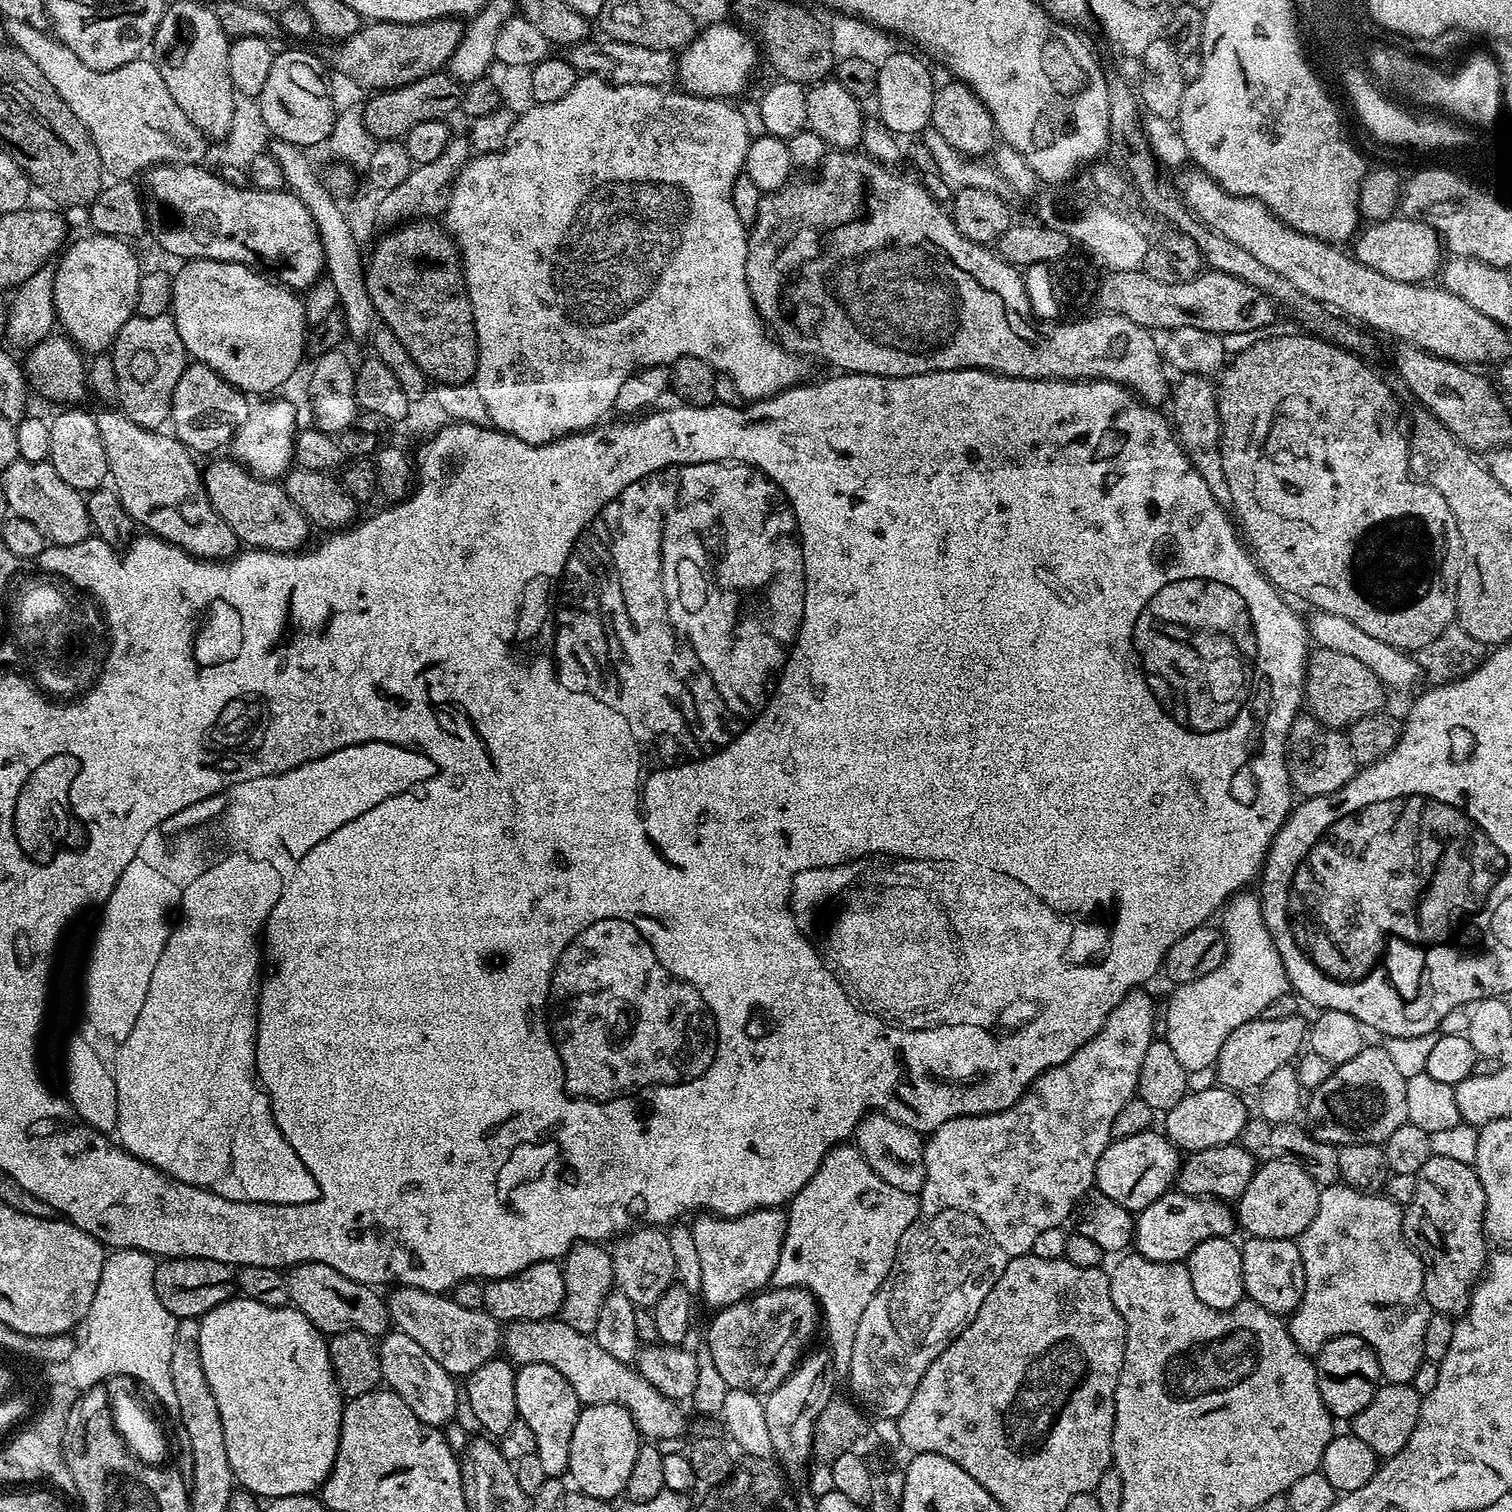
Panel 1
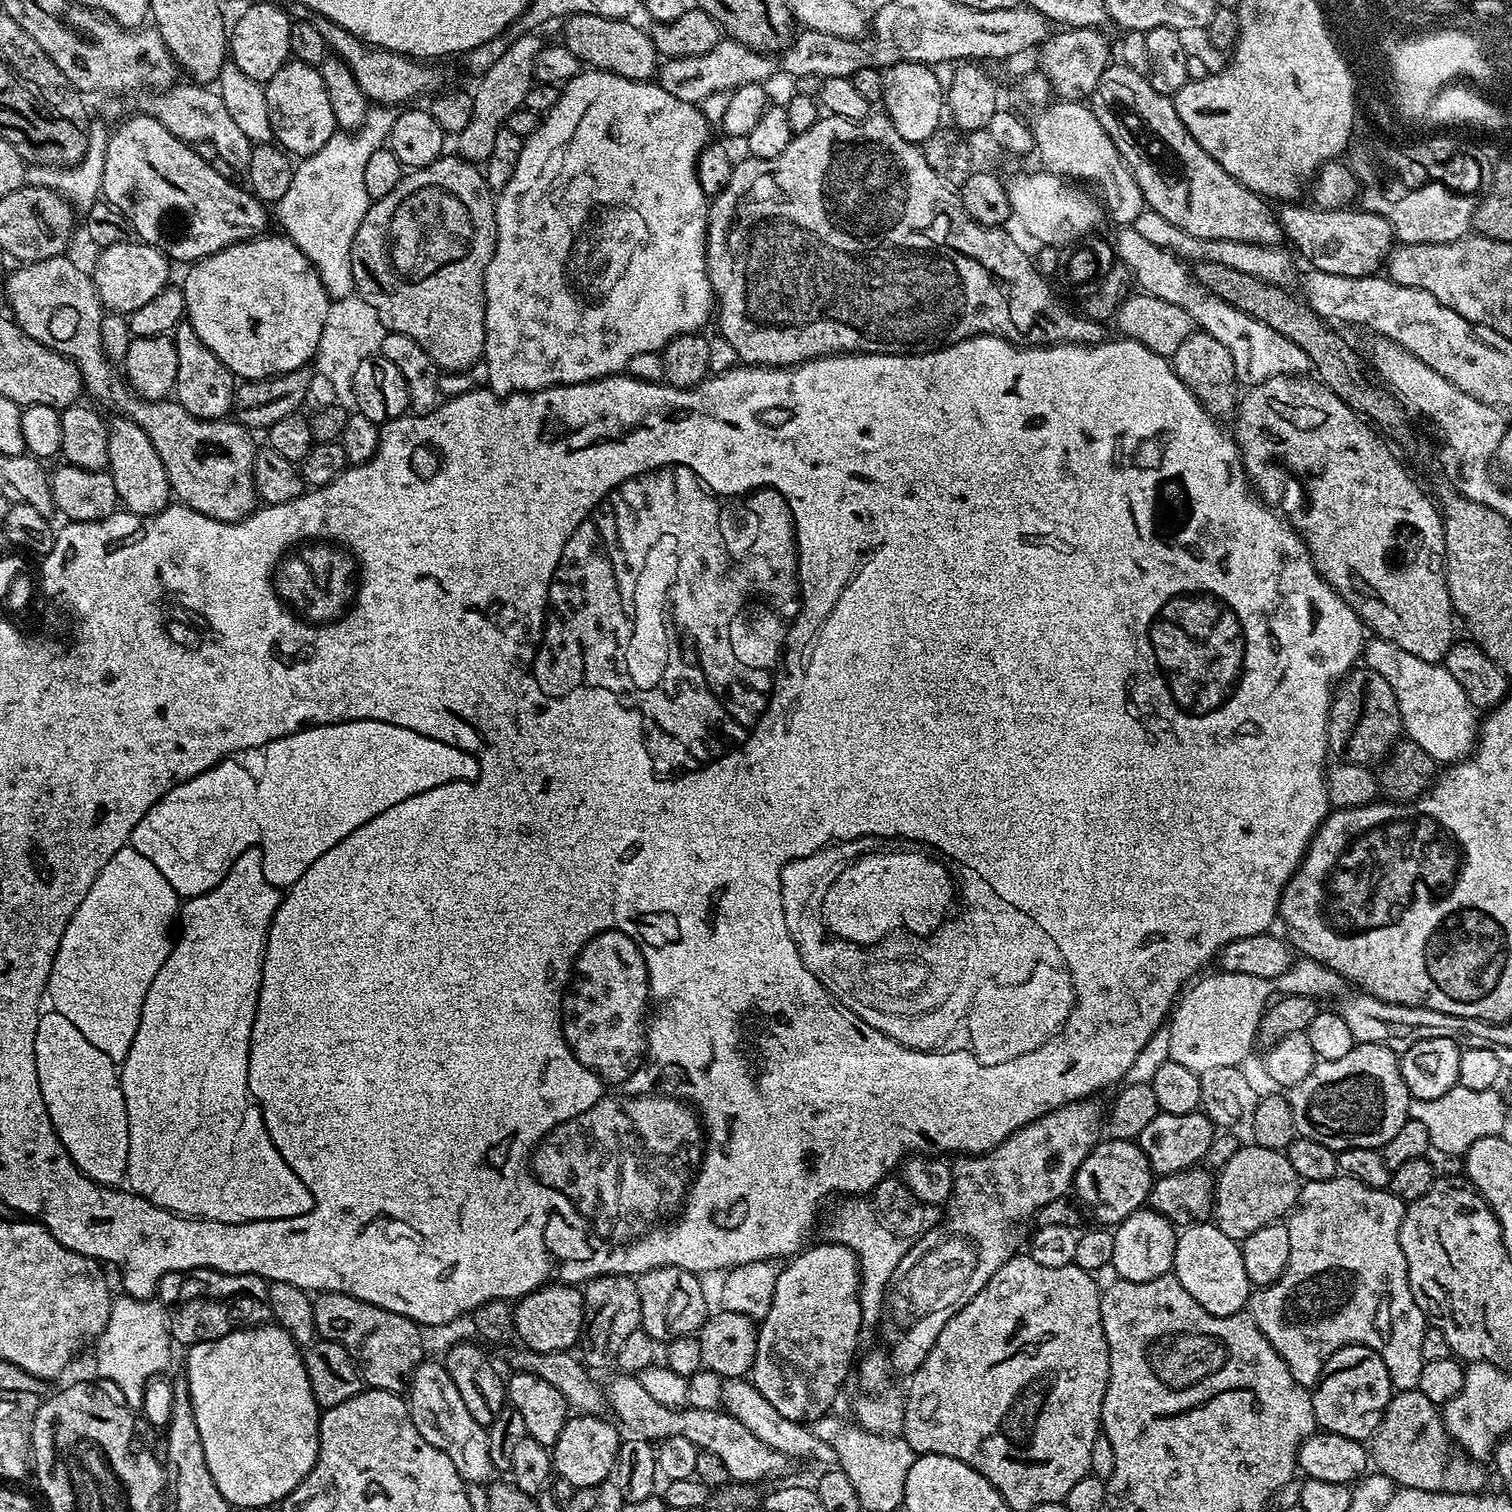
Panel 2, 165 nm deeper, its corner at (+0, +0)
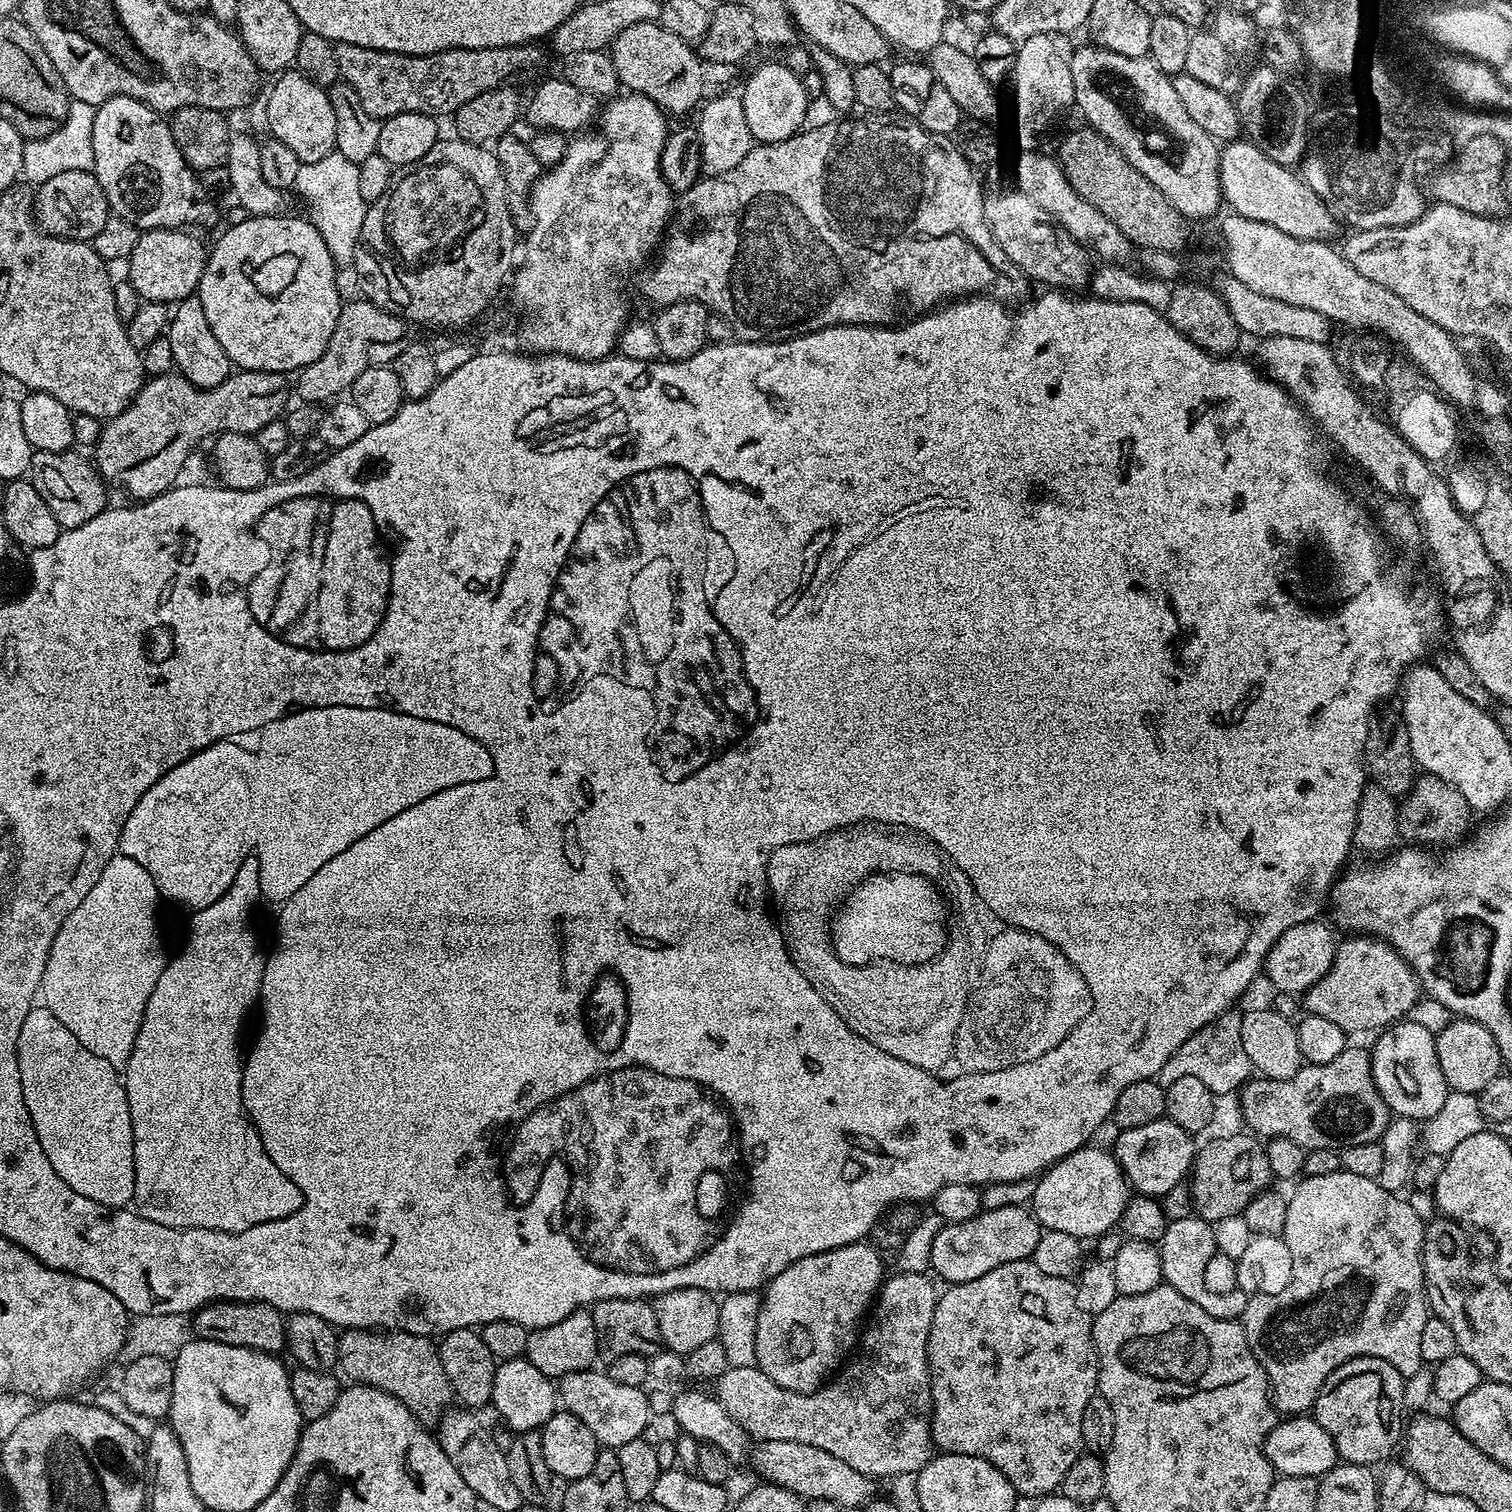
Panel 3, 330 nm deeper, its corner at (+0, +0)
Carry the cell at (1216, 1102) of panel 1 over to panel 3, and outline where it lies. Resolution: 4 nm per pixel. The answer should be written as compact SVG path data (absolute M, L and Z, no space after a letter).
M1165 1118L1146 1122L1146 1126L1125 1128L1119 1135L1114 1155L1124 1171L1124 1177L1139 1195L1162 1198L1191 1173L1198 1144L1192 1141L1195 1140L1193 1133L1182 1130L1182 1126L1173 1120Z

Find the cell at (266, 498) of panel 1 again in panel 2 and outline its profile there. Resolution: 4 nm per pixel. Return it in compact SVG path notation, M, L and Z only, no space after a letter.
M67 255L55 256L49 260L39 260L33 264L17 267L17 272L8 280L8 304L12 307L11 319L34 342L42 342L42 346L62 354L73 360L78 366L80 376L84 380L87 395L97 396L117 408L121 417L130 419L150 438L154 450L158 450L158 458L162 458L164 469L168 475L168 487L171 495L179 503L186 504L196 512L206 514L215 520L233 524L236 520L244 520L252 515L258 507L258 497L254 486L254 470L252 463L258 451L258 444L252 441L253 433L243 424L232 418L222 420L203 420L194 418L175 399L143 400L131 391L122 379L121 373L114 369L113 361L104 357L102 350L102 318L105 309L96 297L96 283L87 271L83 272Z

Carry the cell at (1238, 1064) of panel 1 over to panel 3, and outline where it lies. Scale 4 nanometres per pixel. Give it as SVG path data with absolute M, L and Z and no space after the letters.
M1363 934L1344 939L1348 940L1341 939L1336 945L1336 957L1327 974L1317 984L1310 986L1308 992L1303 993L1303 1011L1310 1016L1326 1018L1342 1026L1349 1034L1364 1032L1367 1028L1384 1030L1407 1017L1412 1007L1422 998L1420 982L1413 974L1412 967L1385 940Z

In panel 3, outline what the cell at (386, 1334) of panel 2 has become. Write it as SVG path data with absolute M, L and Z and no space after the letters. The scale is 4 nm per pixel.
M350 1328L339 1333L338 1368L349 1376L349 1381L365 1384L398 1398L425 1426L439 1425L453 1403L452 1387L442 1370L439 1347L429 1337L398 1332Z

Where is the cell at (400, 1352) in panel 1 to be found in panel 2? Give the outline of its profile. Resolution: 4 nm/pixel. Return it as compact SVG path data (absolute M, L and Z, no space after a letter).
M428 1358L423 1364L419 1364L412 1376L406 1400L410 1405L412 1421L418 1426L418 1434L422 1434L422 1438L426 1438L430 1446L438 1446L438 1450L442 1450L442 1454L446 1454L446 1458L454 1462L458 1474L465 1482L484 1486L493 1479L491 1476L494 1476L494 1469L487 1446L488 1428L474 1422L443 1363L436 1361L435 1364L432 1358Z

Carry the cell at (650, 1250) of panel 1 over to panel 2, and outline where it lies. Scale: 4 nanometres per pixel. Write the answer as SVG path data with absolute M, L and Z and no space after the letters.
M678 1266L651 1268L635 1277L638 1286L638 1302L642 1302L640 1327L657 1342L667 1342L678 1336L699 1333L700 1327L710 1315L708 1296L700 1285L701 1277Z

